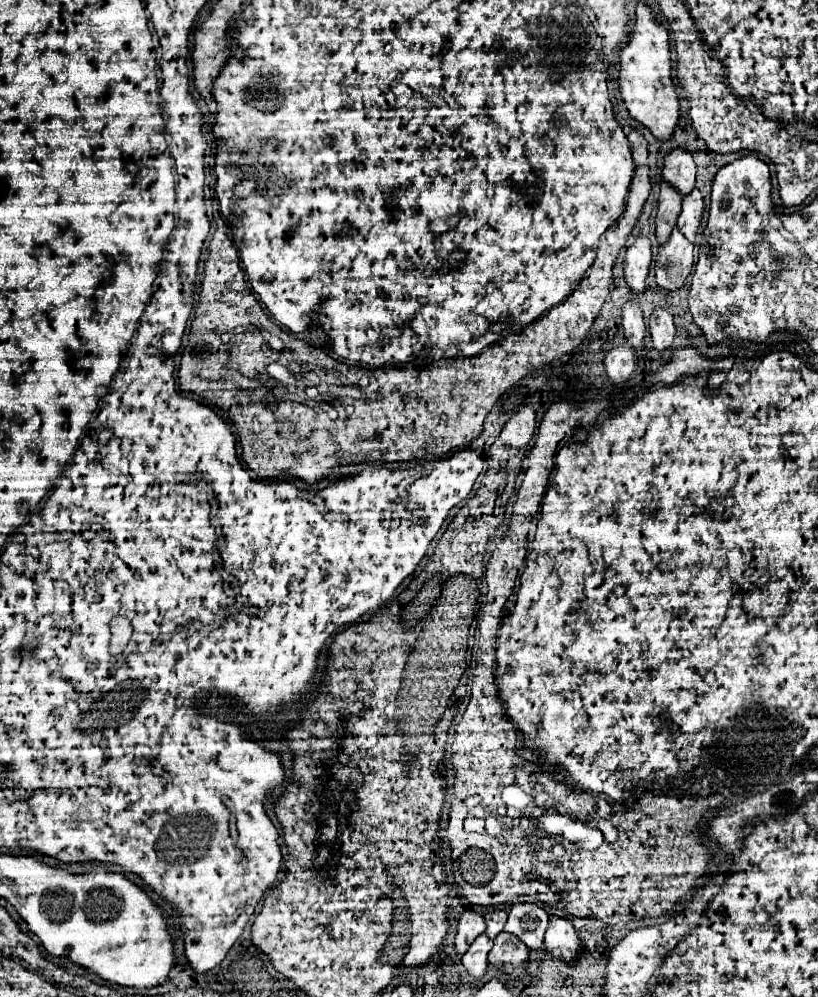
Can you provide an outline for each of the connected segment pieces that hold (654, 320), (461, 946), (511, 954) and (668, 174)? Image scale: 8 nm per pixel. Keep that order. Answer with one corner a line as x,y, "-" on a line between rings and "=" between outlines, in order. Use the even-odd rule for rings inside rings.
654,307
648,319
648,331
652,335
652,347
662,351
672,347
674,339
674,321
672,315
664,307
=
464,911
458,917
458,931
456,931
456,951
462,955
466,947
480,935
484,933
486,923
480,913
476,911
=
502,931
494,939
494,947
488,953
488,961
514,979
524,973
522,963
528,961
528,947
524,947
524,943
516,939
516,935
=
682,147
672,149
664,157
662,177
672,187
676,187
682,195
690,193
690,189
694,187
694,179
696,179
696,165
694,165
694,159
692,159
690,151
686,151

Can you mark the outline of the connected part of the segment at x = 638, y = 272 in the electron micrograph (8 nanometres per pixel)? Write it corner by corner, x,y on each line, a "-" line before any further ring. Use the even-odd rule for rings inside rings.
636,235
634,243
626,251
624,259
624,273
626,273
626,283
634,291
644,291
648,269
652,261
652,251
650,251
650,239
648,235

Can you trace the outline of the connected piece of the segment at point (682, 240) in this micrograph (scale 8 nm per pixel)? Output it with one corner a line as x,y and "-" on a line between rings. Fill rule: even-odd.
674,227
670,239
658,247
658,255
654,261
656,283
664,289
680,289
686,277
692,273
694,245
684,237
684,233

